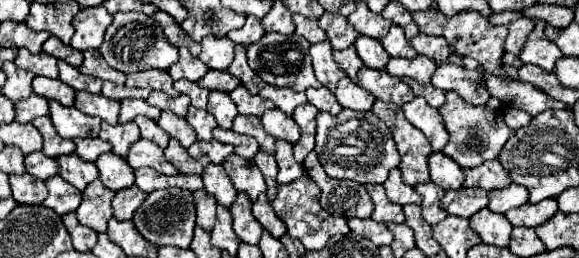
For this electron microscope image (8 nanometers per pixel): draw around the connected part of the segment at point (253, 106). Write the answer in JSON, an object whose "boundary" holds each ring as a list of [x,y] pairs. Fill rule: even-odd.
{"boundary":[[[242,84],[230,92],[230,98],[238,106],[240,114],[252,114],[252,116],[262,116],[266,110],[274,108],[274,102],[268,102],[260,96],[252,96]]]}

